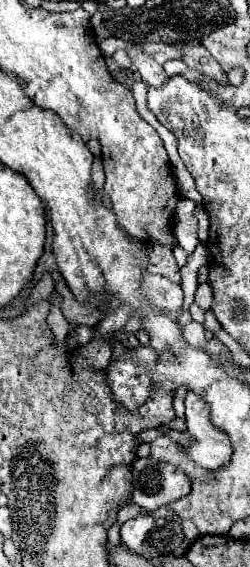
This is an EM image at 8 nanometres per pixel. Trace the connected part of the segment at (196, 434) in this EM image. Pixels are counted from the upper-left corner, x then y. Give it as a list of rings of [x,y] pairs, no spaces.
[[[189,393],[185,397],[185,409],[189,413],[185,415],[185,425],[187,433],[191,435],[191,441],[181,445],[183,453],[203,469],[219,469],[225,465],[231,457],[231,445],[227,435],[213,427],[209,421],[209,407],[201,397]]]

